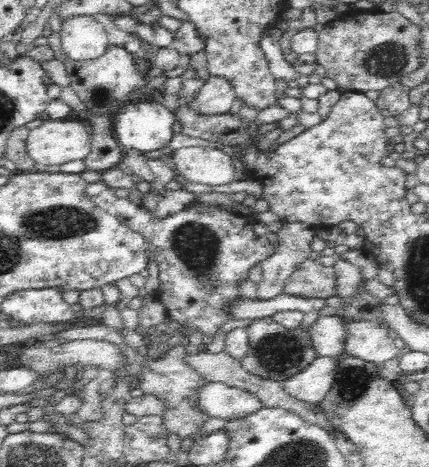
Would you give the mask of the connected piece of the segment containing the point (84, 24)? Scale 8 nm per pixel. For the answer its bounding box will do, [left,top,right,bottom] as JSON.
[60,16,110,62]

